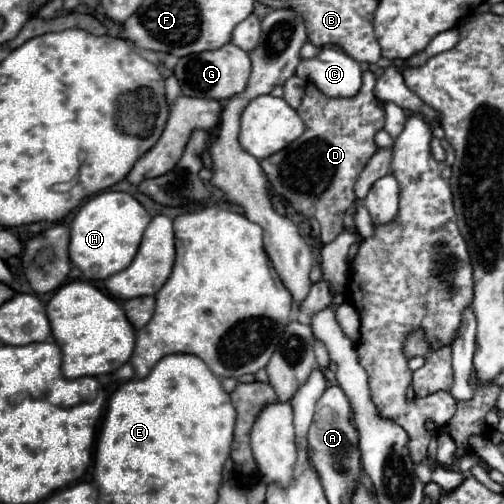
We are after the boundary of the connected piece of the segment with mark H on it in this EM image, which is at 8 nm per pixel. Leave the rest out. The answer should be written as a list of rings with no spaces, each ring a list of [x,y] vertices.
[[[108,189],[80,206],[72,220],[70,234],[70,262],[82,270],[86,279],[92,282],[106,280],[108,276],[124,270],[138,252],[138,242],[142,240],[144,228],[152,216],[146,208],[134,200],[130,194]]]

